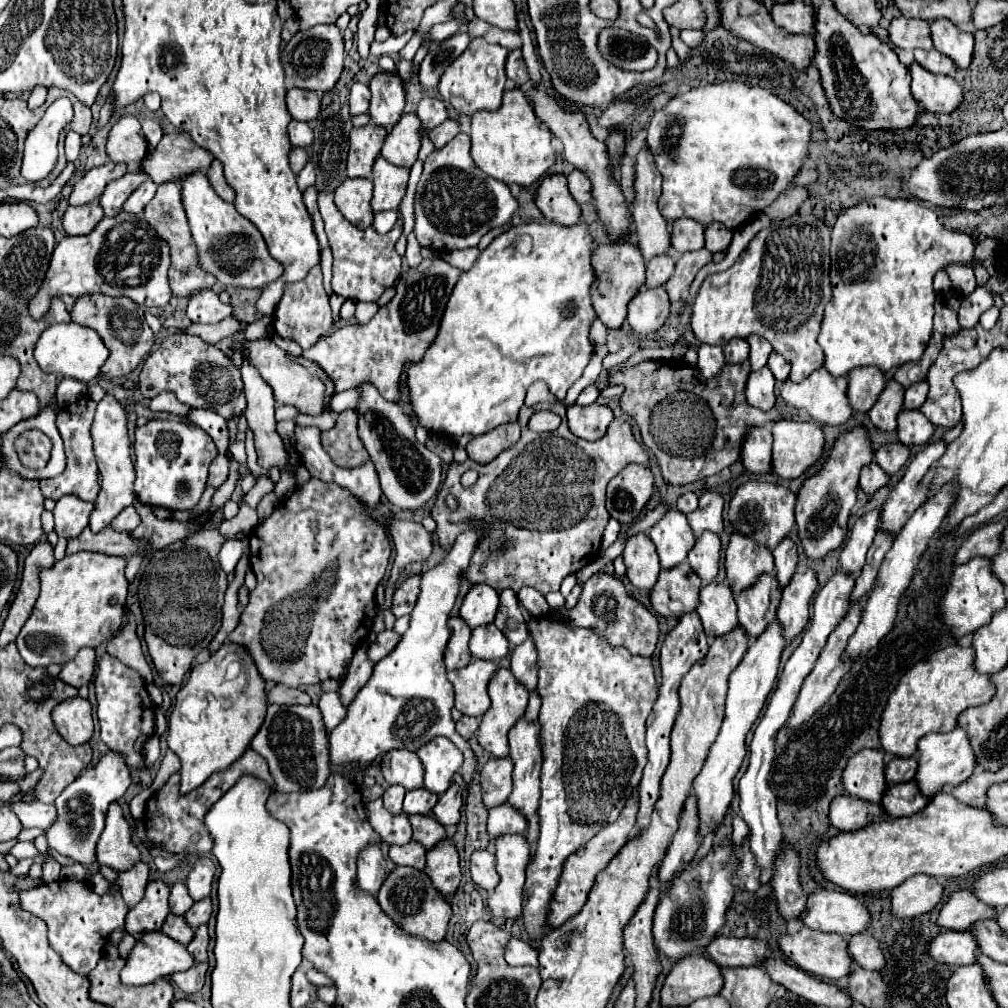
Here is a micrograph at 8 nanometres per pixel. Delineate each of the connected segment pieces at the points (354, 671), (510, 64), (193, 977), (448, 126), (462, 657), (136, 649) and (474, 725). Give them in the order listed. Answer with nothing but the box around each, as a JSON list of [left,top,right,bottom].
[[338,653,374,707],[506,49,530,87],[172,963,208,993],[430,119,460,147],[444,617,472,671],[106,615,152,683],[456,715,478,739]]

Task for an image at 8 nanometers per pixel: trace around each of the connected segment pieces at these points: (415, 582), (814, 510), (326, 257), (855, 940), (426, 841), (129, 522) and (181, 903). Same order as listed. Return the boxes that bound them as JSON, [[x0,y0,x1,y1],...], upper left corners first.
[[390,575,420,617],[794,427,874,559],[320,247,332,291],[848,933,886,971],[408,815,446,849],[110,505,140,531],[170,883,194,915]]

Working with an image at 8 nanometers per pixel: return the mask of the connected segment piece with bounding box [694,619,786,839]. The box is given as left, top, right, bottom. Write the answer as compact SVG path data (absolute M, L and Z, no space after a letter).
M774 619L774 623L770 623L770 627L766 627L766 631L762 635L758 635L758 639L754 639L754 643L750 643L744 659L740 661L740 665L728 679L724 723L720 727L720 733L718 733L714 745L710 747L710 753L706 757L706 763L700 771L700 775L694 779L694 795L698 799L698 817L700 817L698 833L702 839L706 835L718 831L718 827L726 815L726 809L732 801L732 795L734 795L732 779L738 773L742 759L746 755L746 745L744 745L746 733L758 719L758 715L772 691L784 647L786 647L786 641L782 639L782 625L778 623L778 619Z

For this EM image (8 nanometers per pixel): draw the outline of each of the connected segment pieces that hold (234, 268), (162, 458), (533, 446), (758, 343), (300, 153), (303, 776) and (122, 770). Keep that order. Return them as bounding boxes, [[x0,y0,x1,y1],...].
[[178,171,282,289],[134,419,216,509],[432,403,648,595],[748,335,772,371],[290,147,308,173],[250,705,332,793],[48,751,132,873]]

